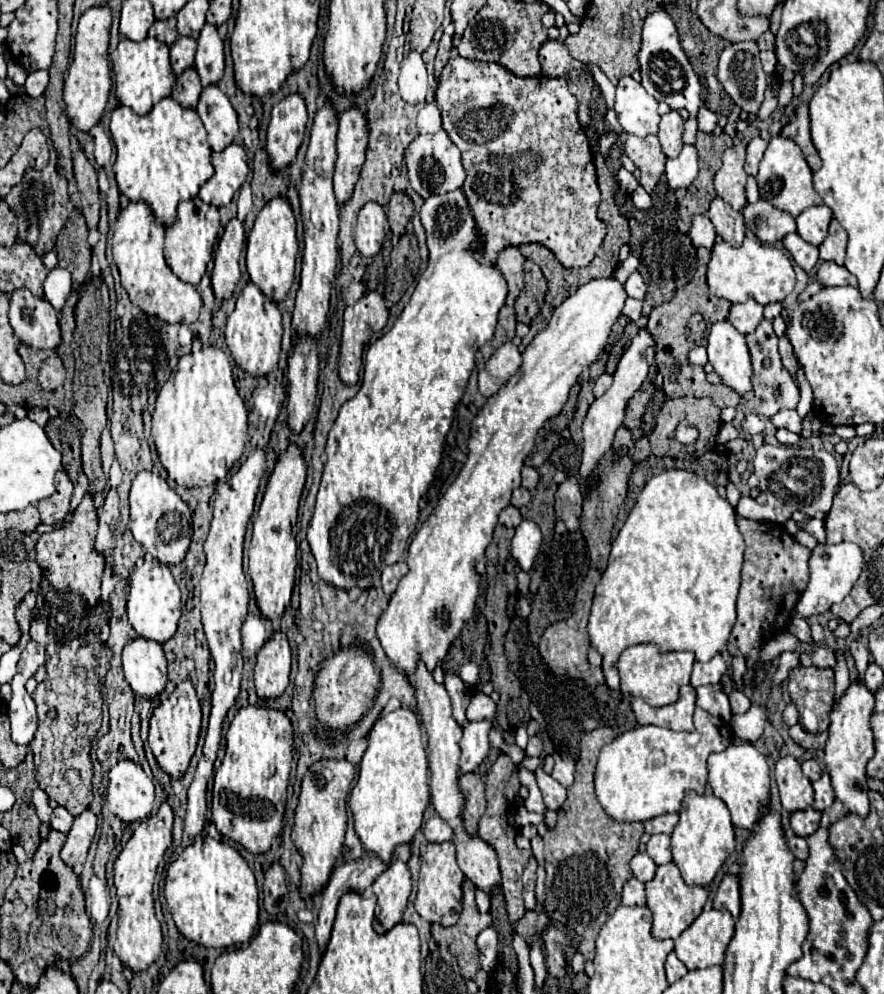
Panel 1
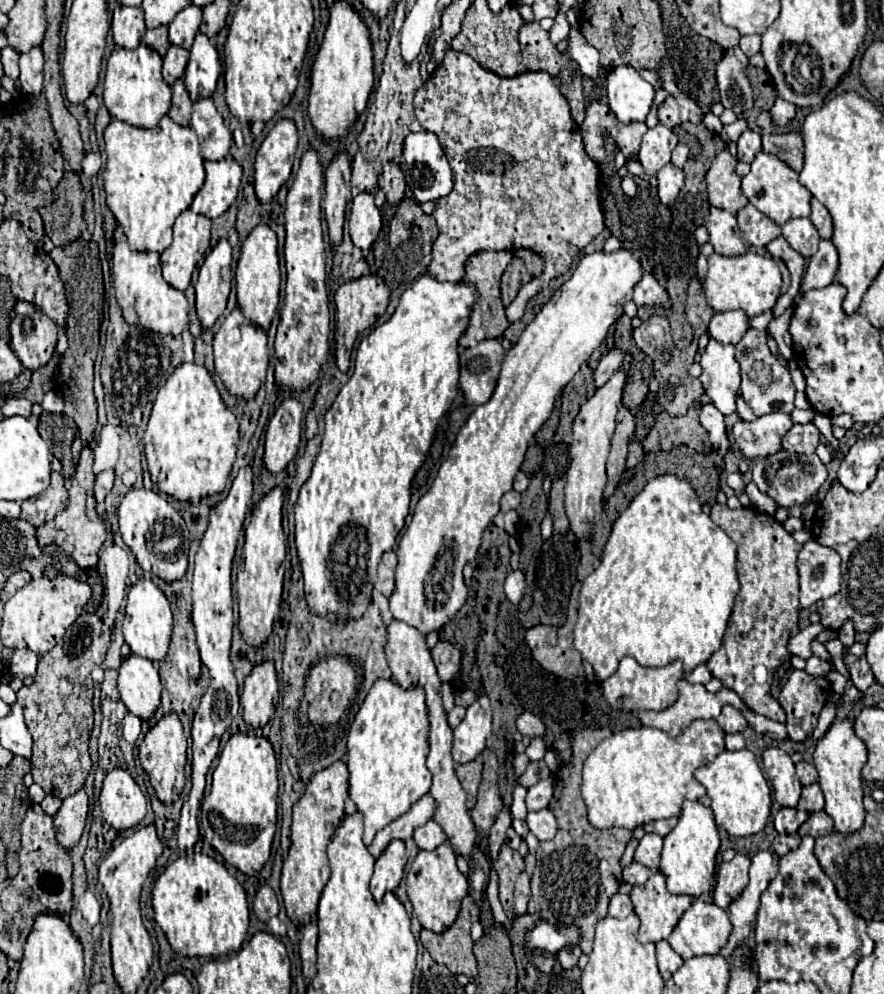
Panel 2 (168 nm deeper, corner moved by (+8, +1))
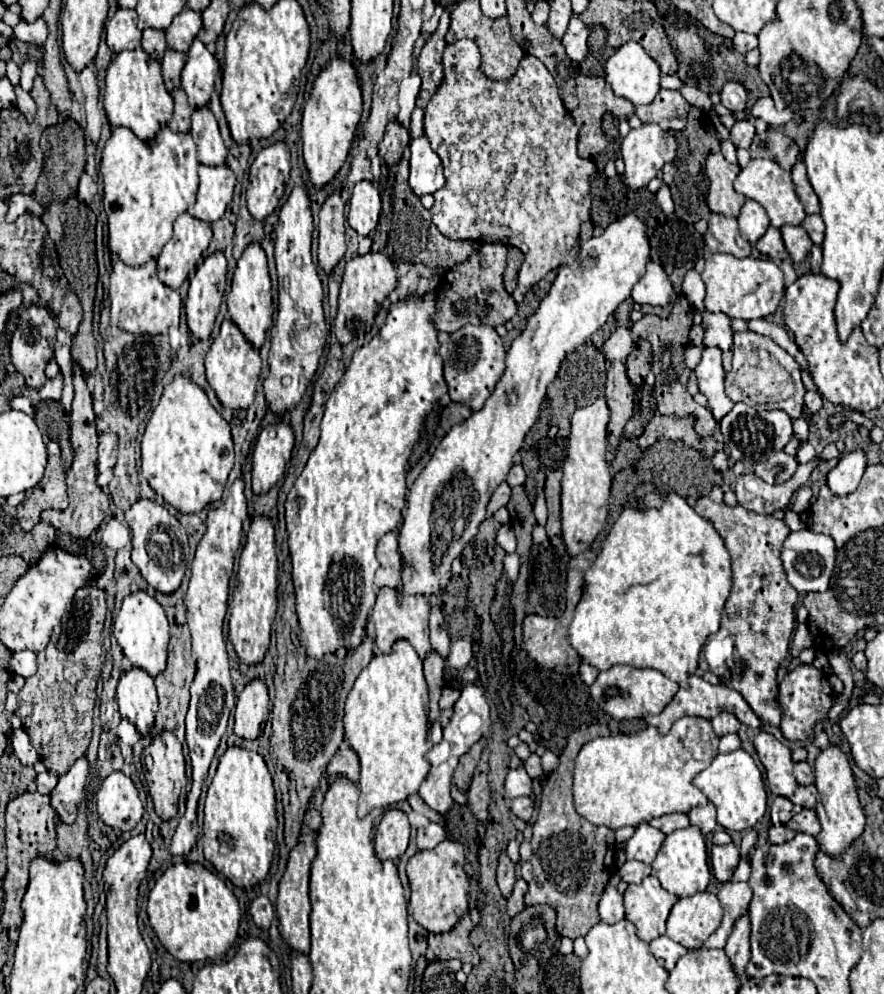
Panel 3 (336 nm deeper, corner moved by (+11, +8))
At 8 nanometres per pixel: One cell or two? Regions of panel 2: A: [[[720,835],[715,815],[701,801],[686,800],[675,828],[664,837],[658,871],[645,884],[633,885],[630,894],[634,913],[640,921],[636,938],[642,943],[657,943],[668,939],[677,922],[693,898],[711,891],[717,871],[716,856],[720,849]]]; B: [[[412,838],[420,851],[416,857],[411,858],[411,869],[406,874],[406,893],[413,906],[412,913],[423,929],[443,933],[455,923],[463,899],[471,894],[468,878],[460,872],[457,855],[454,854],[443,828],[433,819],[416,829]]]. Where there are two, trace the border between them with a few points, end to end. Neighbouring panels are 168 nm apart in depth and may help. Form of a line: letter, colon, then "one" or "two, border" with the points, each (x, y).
A: two, border (657, 871), (664, 875), (665, 887), (671, 893), (675, 895), (689, 895), (692, 898)
B: two, border (447, 841), (445, 840), (433, 849), (419, 850)

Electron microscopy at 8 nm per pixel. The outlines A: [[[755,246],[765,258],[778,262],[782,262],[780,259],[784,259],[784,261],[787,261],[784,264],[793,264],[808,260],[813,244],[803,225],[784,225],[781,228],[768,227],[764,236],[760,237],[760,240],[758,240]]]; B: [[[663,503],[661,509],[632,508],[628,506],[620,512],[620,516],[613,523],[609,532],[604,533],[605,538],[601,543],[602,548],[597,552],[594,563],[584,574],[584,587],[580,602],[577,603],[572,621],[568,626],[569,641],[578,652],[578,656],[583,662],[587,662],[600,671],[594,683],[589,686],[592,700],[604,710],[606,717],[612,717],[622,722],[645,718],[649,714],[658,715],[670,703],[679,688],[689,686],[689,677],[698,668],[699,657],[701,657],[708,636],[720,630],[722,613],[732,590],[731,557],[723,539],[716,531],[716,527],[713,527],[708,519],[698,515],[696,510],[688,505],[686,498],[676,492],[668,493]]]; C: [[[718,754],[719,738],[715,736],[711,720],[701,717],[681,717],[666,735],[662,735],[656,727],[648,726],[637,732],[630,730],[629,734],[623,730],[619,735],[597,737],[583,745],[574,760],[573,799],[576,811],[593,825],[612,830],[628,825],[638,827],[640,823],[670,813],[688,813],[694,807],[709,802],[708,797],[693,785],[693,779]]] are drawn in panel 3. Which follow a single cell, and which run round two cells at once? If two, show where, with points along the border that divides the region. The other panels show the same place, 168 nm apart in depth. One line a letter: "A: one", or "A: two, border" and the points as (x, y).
A: two, border (780, 228), (781, 239), (787, 250), (790, 262)
B: two, border (600, 672), (619, 663), (655, 668), (663, 672), (679, 687)
C: one

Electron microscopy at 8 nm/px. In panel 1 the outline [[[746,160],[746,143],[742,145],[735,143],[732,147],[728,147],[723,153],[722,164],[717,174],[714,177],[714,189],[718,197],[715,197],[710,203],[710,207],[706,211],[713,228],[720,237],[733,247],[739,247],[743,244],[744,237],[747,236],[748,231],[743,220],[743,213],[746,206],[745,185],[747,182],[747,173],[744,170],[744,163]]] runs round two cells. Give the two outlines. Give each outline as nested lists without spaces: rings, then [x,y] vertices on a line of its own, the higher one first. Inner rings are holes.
[[[735,143],[723,153],[722,164],[714,177],[714,189],[720,199],[729,203],[736,211],[746,206],[745,185],[747,173],[744,170],[746,143]]]
[[[715,197],[705,213],[720,237],[733,247],[743,244],[748,231],[743,220],[742,210],[736,211],[729,203]]]

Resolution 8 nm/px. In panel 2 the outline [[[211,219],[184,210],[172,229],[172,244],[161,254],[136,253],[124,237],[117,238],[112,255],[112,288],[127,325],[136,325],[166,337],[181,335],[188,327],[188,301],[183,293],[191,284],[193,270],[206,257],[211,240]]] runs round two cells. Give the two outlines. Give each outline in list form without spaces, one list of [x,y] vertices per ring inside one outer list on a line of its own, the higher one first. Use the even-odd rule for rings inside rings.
[[[191,209],[184,210],[177,216],[172,229],[172,244],[160,254],[162,265],[162,276],[167,283],[176,290],[184,292],[191,284],[193,270],[201,259],[206,257],[211,240],[211,219],[203,217],[201,214],[193,213]]]
[[[122,236],[117,238],[112,254],[112,288],[114,289],[114,295],[117,298],[117,305],[120,313],[122,313],[123,321],[127,322],[127,325],[136,325],[140,329],[146,329],[166,337],[181,335],[181,332],[188,327],[188,301],[185,293],[173,288],[163,278],[160,254],[136,253],[131,250],[131,247]]]

